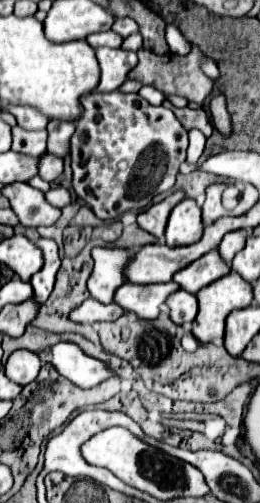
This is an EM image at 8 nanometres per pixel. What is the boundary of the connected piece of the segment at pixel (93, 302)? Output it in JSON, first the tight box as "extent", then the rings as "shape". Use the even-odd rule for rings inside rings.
{"extent":[71,297,125,323],"shape":[[[89,297],[85,299],[77,309],[71,311],[71,319],[77,323],[97,323],[97,321],[117,321],[125,313],[123,307],[117,307],[117,303],[103,305],[97,299]]]}

